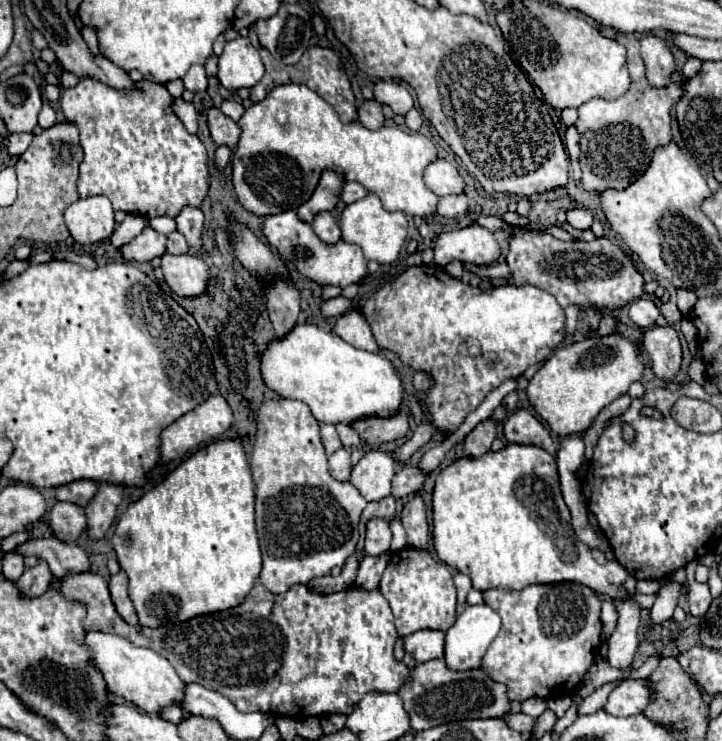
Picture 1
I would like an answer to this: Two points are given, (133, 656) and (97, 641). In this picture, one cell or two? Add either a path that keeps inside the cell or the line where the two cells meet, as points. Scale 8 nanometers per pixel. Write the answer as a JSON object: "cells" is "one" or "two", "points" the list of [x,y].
{"cells":"one","points":[[126,650]]}

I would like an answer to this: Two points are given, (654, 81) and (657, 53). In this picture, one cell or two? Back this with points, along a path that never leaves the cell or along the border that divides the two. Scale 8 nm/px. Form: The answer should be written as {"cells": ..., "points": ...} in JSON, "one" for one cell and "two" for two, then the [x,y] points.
{"cells":"one","points":[[652,61]]}

